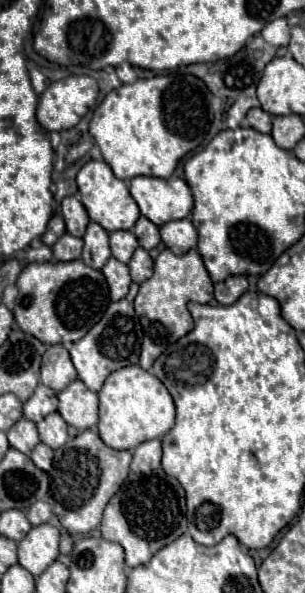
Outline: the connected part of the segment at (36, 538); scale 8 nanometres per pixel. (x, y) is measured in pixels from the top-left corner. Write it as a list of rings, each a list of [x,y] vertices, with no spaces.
[[[37,525],[19,543],[19,563],[31,573],[41,575],[59,555],[59,529],[55,525]]]

